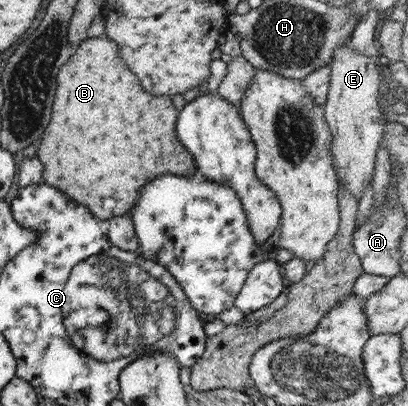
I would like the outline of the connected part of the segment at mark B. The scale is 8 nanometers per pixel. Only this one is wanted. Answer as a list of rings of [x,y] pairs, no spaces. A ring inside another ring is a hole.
[[[101,35],[94,38],[85,38],[76,46],[77,48],[73,55],[70,55],[69,59],[58,69],[56,90],[52,101],[51,121],[49,121],[49,125],[43,131],[43,139],[37,143],[36,159],[43,167],[41,183],[57,188],[64,195],[67,194],[71,201],[85,205],[99,223],[104,224],[110,217],[127,215],[139,195],[139,190],[147,182],[154,180],[157,176],[161,176],[161,173],[173,173],[176,176],[190,178],[196,173],[196,169],[193,165],[192,155],[181,145],[178,139],[175,139],[175,133],[173,133],[175,107],[173,107],[171,99],[169,97],[151,97],[151,93],[143,93],[143,89],[141,89],[141,85],[137,81],[137,76],[131,75],[128,65],[124,64],[117,44],[113,40],[109,40],[107,36]]]

